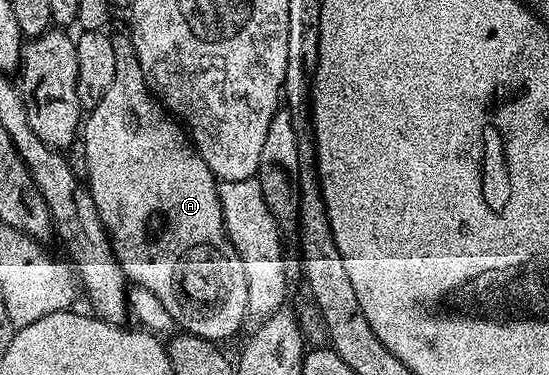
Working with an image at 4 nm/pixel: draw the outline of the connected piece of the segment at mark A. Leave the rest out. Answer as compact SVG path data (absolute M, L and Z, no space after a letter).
M131 27L111 29L110 46L114 46L114 82L110 82L110 90L102 94L102 102L94 106L87 113L82 124L82 138L86 142L86 162L88 163L88 174L86 187L92 193L94 206L98 206L98 218L102 218L102 226L108 231L108 241L112 243L112 254L122 266L125 276L135 287L150 290L162 306L166 306L166 314L170 314L173 325L184 327L183 331L190 336L201 336L204 340L213 342L224 342L228 340L244 324L244 319L249 319L248 310L248 279L246 278L246 266L242 266L242 258L238 250L228 241L228 232L224 229L222 218L222 206L220 205L220 189L218 181L206 166L206 162L200 153L196 151L187 131L169 113L154 93L149 90L148 83L144 80L142 66L138 62L138 54L134 50Z

